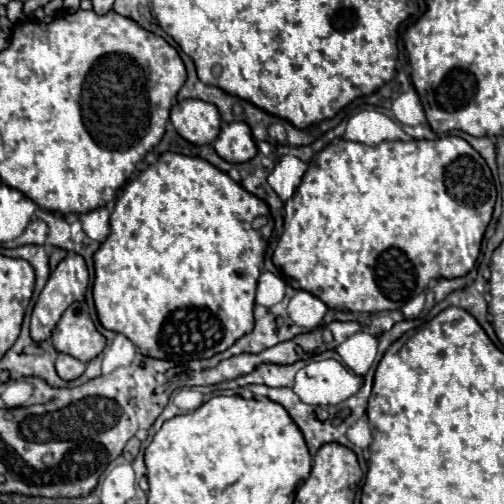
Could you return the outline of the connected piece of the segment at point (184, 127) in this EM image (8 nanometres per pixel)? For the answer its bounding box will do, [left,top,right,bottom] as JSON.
[170,98,220,144]

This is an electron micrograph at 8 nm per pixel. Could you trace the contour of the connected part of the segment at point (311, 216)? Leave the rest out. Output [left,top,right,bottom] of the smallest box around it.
[274,136,496,312]

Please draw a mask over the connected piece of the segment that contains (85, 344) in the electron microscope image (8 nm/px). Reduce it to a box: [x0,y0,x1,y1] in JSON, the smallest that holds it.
[52,302,106,362]

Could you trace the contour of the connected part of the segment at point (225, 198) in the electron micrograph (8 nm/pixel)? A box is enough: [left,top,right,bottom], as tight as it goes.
[92,152,272,362]

